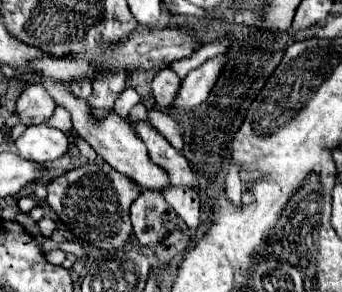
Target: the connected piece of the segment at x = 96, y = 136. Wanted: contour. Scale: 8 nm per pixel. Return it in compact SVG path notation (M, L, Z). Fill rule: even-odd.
M41 81L41 85L53 95L55 103L65 107L71 117L73 117L73 129L97 151L97 155L101 155L113 169L117 169L119 173L131 177L141 189L147 191L163 191L167 187L171 187L171 183L167 181L167 173L163 173L163 169L159 169L159 165L155 165L149 157L147 157L147 149L145 143L135 135L135 131L131 129L131 125L127 123L127 119L121 119L119 115L115 115L113 111L105 117L105 119L93 119L87 107L87 101L75 99L69 93L69 85L59 83L59 81Z

